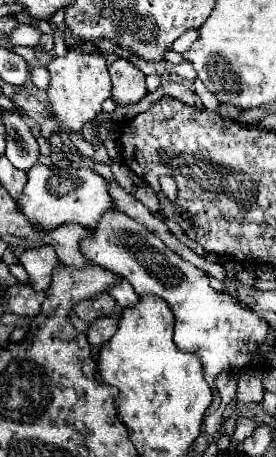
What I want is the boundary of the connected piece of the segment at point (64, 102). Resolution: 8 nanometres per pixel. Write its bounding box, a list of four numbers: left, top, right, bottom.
[48,51,112,127]

